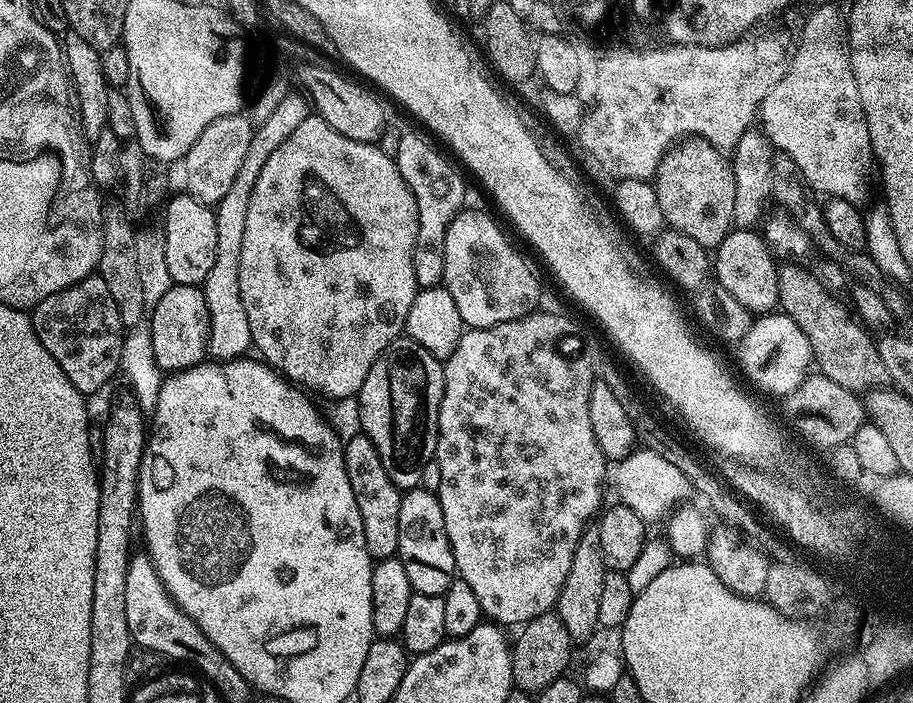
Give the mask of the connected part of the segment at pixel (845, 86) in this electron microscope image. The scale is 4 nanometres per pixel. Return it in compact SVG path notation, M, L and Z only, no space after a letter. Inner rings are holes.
M830 2L820 5L808 18L808 22L804 26L804 30L799 33L797 39L796 51L792 55L791 66L788 68L787 74L782 78L782 82L778 86L774 86L774 90L770 90L766 98L760 104L760 110L758 118L760 123L762 122L763 133L766 135L768 141L775 148L779 148L784 152L784 156L795 162L798 166L800 175L804 179L805 185L811 191L818 191L822 193L823 197L841 197L843 201L850 203L855 208L863 209L864 205L870 198L870 172L874 170L874 159L875 156L872 152L872 143L870 142L869 126L866 123L865 111L862 110L861 94L858 92L858 84L854 79L853 64L849 58L849 38L847 28L847 15L843 10L836 4Z

